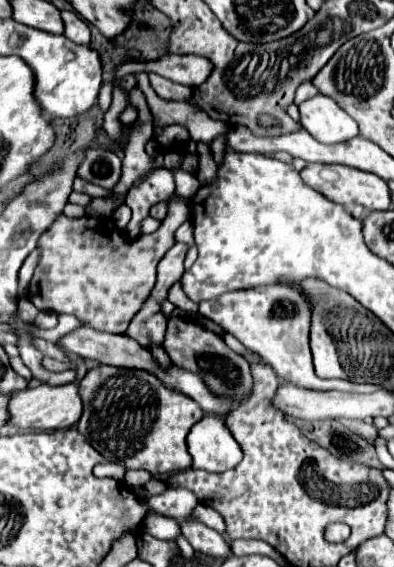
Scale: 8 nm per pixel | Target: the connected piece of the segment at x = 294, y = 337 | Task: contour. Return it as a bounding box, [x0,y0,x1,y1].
[199,285,377,393]

